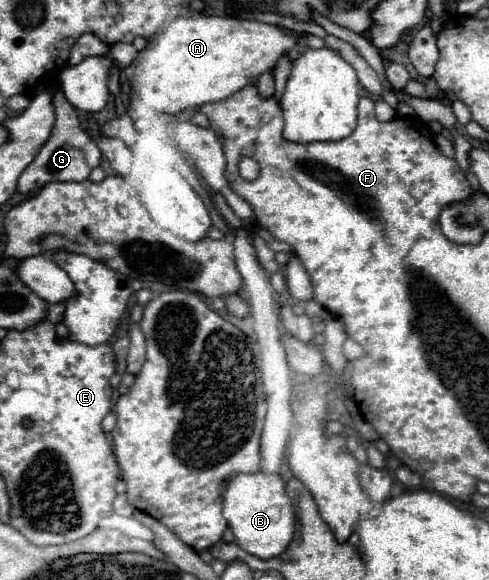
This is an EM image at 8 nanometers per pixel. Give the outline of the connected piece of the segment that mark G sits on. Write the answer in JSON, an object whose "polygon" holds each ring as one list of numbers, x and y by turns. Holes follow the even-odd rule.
{"polygon":[[57,92,53,98,53,104,55,104,55,114,57,114,55,124,53,124,53,132,51,132,49,140,43,144,37,158,23,170,23,174,19,178,19,192,21,194,31,194,33,190,43,188,51,180,53,182,69,182,69,180,83,182,85,178,89,178,89,172,101,164,101,150,81,130,79,120,77,120,77,110,69,104,65,94],[85,162,87,162,87,176,85,176]]}

